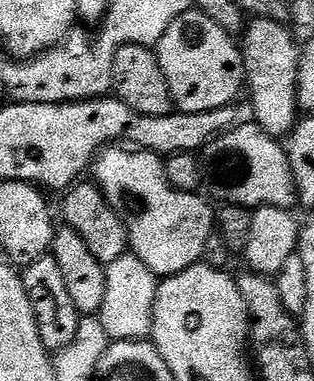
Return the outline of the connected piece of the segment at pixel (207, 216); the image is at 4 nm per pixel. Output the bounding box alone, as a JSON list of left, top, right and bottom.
[92,148,216,274]

